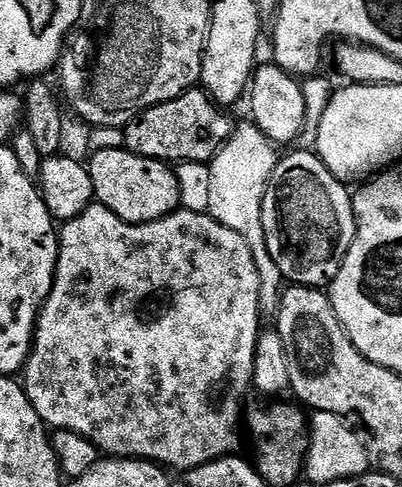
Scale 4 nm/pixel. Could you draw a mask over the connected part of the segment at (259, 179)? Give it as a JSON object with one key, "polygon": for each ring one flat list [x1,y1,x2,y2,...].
{"polygon":[[237,124,232,130,230,139,217,151,208,165,210,171,210,207,208,213,222,227,230,227,230,231,238,231,242,239,246,239,246,247,254,255,254,263,260,276,260,311,265,318,275,318,280,311,280,295,282,278,278,271,278,263,270,255,266,247,266,231,262,227,262,203,266,195,266,187,270,183,270,175,274,175,274,167,278,160,278,152,272,146,267,132,257,125]]}

